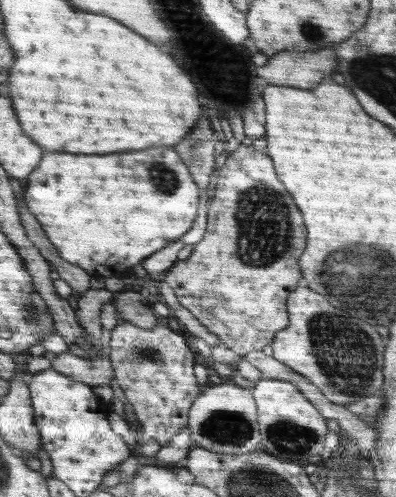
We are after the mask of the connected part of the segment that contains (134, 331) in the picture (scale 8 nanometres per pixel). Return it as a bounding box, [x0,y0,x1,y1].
[110,321,201,447]

